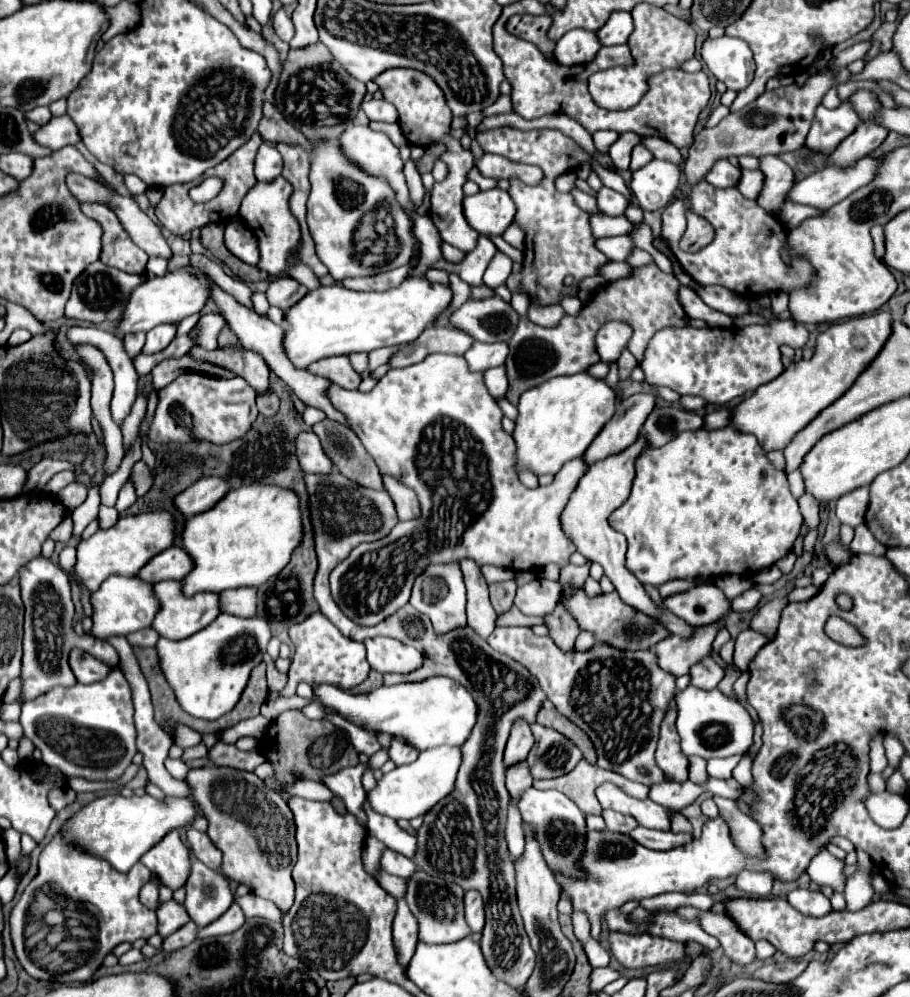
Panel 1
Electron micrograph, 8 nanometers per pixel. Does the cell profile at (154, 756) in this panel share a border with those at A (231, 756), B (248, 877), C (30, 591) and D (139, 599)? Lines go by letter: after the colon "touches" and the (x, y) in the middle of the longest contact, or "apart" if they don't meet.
A: apart
B: touches (189, 788)
C: touches (115, 651)
D: touches (117, 636)

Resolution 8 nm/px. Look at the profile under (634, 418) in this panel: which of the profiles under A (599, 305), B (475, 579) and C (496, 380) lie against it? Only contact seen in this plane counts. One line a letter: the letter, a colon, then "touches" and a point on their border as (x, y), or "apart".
A: apart
B: apart
C: apart

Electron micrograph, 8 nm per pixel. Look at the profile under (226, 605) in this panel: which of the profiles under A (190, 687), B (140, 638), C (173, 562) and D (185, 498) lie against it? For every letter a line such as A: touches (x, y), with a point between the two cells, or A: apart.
A: touches (236, 615)
B: apart
C: apart
D: apart

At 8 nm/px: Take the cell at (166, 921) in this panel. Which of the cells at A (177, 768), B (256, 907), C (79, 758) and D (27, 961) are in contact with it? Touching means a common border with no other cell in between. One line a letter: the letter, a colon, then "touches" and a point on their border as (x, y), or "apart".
A: apart
B: apart
C: apart
D: touches (157, 921)

